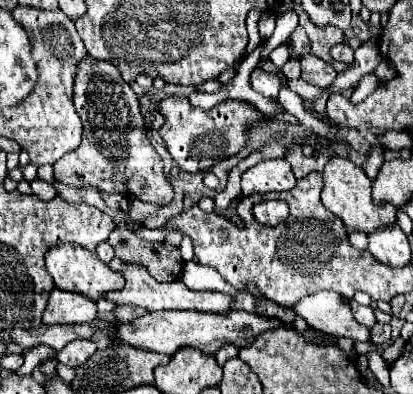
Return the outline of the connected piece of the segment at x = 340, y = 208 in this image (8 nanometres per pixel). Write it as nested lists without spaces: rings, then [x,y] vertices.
[[[331,158],[329,164],[323,170],[323,192],[321,192],[321,202],[327,210],[335,212],[345,228],[349,232],[359,230],[365,234],[373,234],[381,228],[389,228],[397,222],[397,212],[395,208],[387,206],[375,206],[371,200],[371,180],[365,176],[361,168],[357,168],[351,160],[347,158]]]

